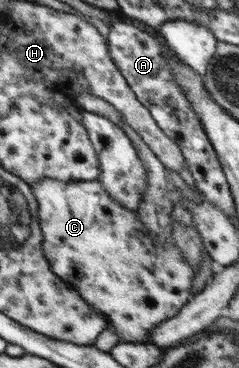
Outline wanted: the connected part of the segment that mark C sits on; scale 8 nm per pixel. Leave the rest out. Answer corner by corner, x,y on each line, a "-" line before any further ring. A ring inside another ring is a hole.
41,179
29,187
38,201
42,247
55,275
106,317
106,328
111,329
119,341
149,344
150,331
177,315
182,305
193,297
190,288
194,267
183,259
182,252
172,241
156,244
136,212
111,200
99,180
64,183
57,179

